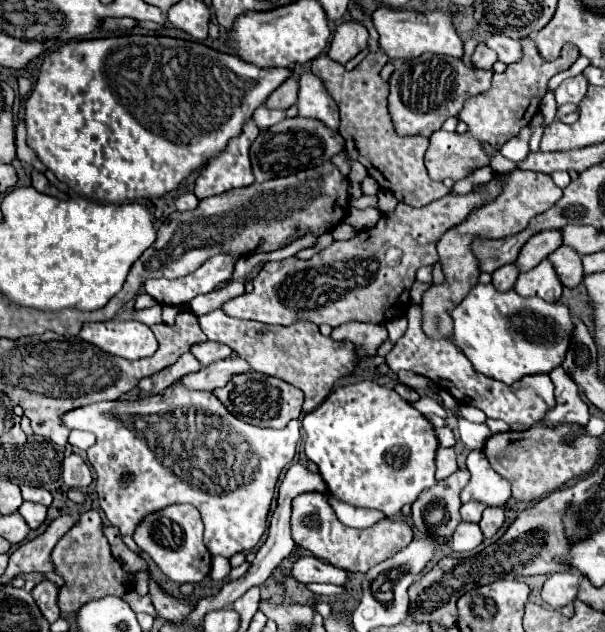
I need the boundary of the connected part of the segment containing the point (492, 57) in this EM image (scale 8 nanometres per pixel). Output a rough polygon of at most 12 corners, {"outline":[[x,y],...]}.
{"outline":[[478,44],[472,54],[476,68],[490,68],[498,60],[486,44]]}

